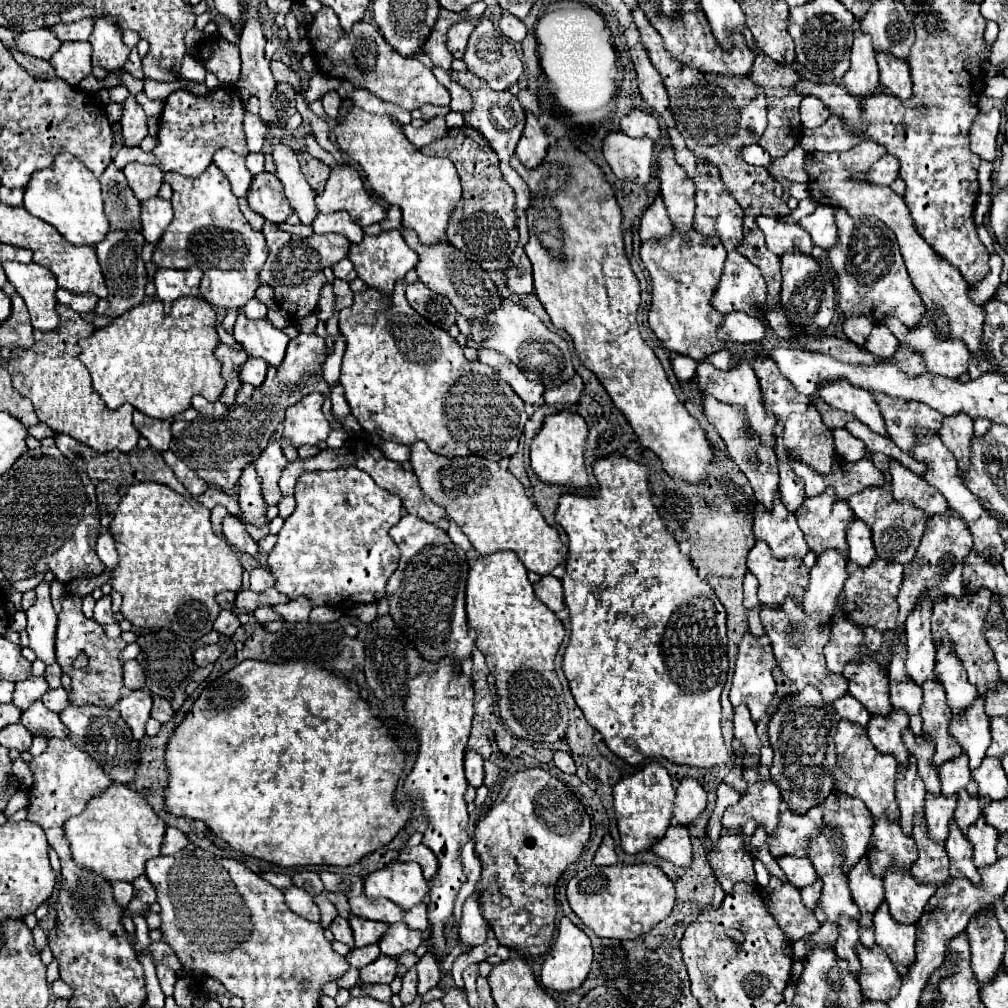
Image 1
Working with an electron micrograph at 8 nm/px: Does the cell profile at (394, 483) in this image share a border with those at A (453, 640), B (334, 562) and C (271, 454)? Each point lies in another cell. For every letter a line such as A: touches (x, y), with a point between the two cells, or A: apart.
A: touches (421, 518)
B: touches (359, 469)
C: touches (279, 479)

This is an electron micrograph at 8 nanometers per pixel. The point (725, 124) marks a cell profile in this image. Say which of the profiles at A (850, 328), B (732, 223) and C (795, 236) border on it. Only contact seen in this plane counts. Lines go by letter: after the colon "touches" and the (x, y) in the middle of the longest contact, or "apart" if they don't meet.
A: touches (853, 341)
B: touches (730, 194)
C: touches (764, 235)

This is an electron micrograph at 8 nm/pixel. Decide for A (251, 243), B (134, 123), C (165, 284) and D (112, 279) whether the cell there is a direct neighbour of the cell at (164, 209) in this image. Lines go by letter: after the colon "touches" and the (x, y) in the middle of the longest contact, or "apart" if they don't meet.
A: touches (168, 223)
B: apart
C: apart
D: touches (143, 236)

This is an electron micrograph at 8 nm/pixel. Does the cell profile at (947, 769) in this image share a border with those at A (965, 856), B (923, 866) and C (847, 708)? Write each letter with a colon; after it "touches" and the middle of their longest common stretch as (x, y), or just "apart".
A: apart
B: apart
C: apart

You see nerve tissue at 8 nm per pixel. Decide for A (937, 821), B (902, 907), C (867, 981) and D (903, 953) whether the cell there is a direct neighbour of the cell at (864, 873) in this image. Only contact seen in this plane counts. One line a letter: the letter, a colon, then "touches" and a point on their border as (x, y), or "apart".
A: apart
B: touches (883, 887)
C: touches (864, 945)
D: touches (872, 922)

